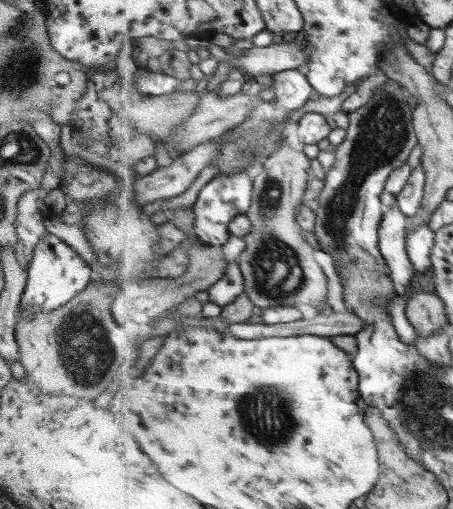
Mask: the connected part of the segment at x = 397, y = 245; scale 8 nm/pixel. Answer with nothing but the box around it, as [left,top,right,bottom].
[380,199,415,287]

